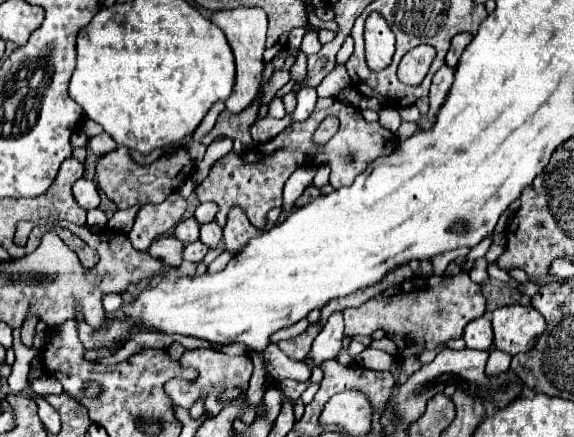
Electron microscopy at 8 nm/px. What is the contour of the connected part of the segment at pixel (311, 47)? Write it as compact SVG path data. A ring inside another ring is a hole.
M307 25L305 29L307 29L307 33L305 33L305 37L303 37L303 51L305 51L305 55L317 53L317 51L321 49L321 43L319 43L319 37L317 37L317 31L315 31L311 25Z

